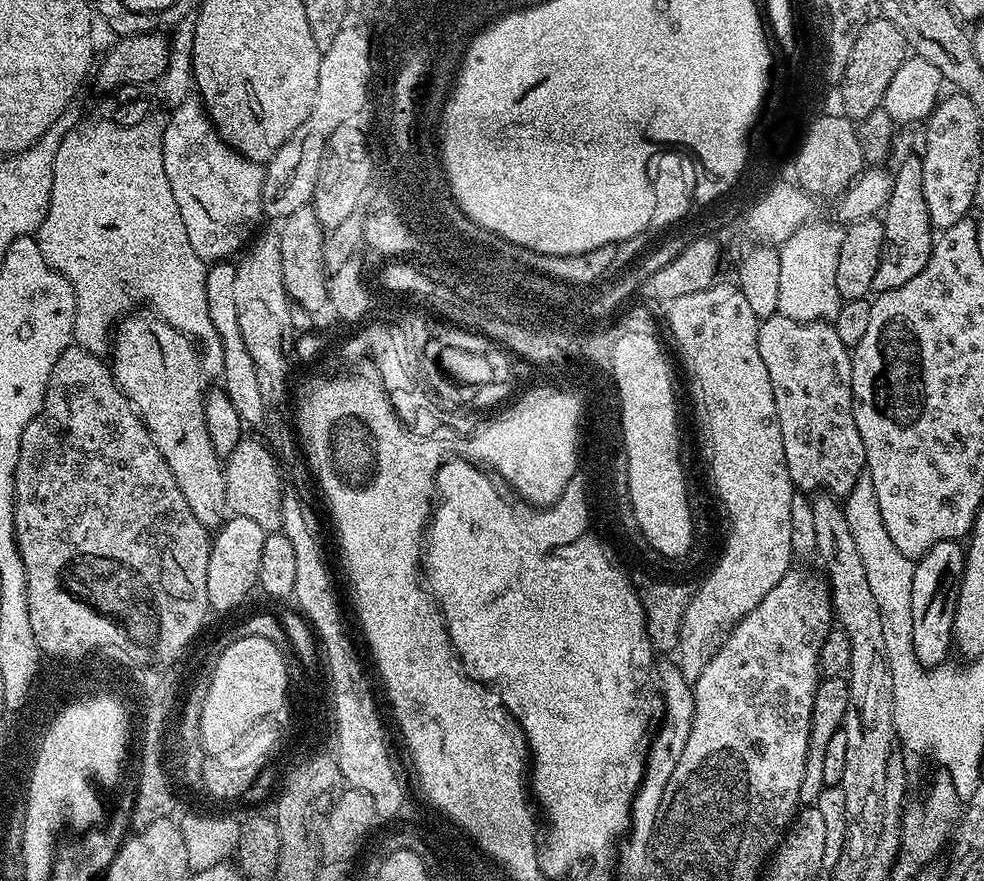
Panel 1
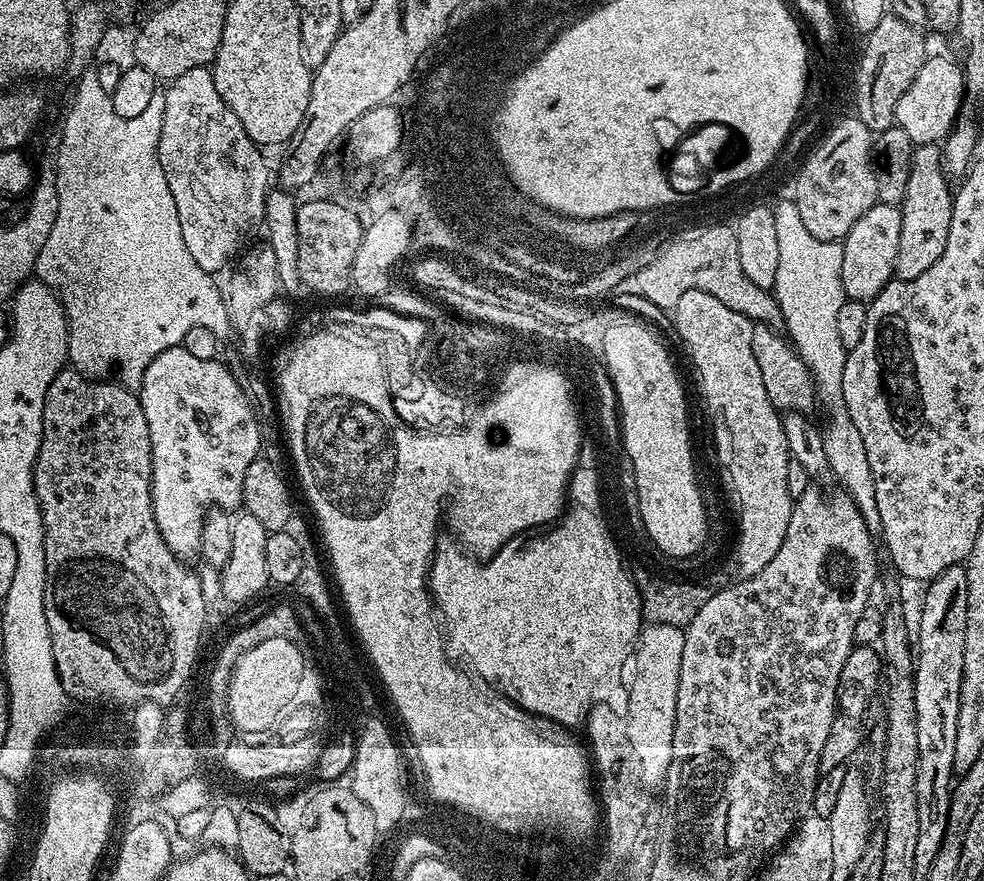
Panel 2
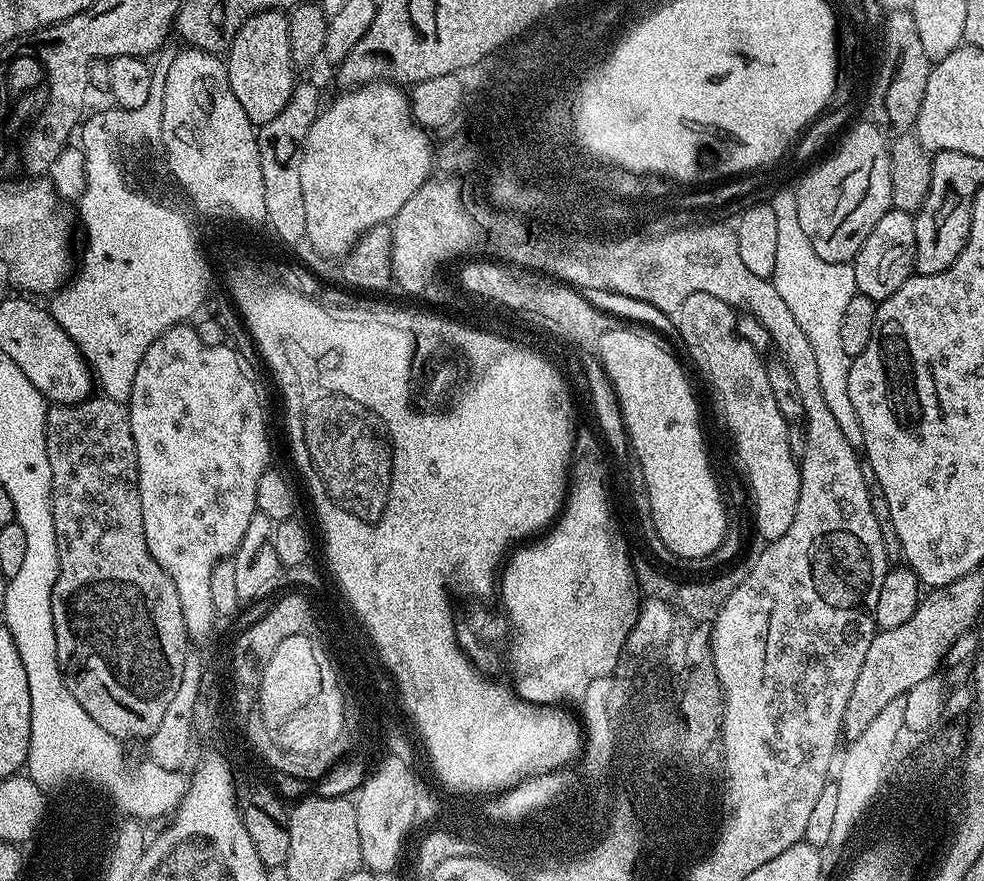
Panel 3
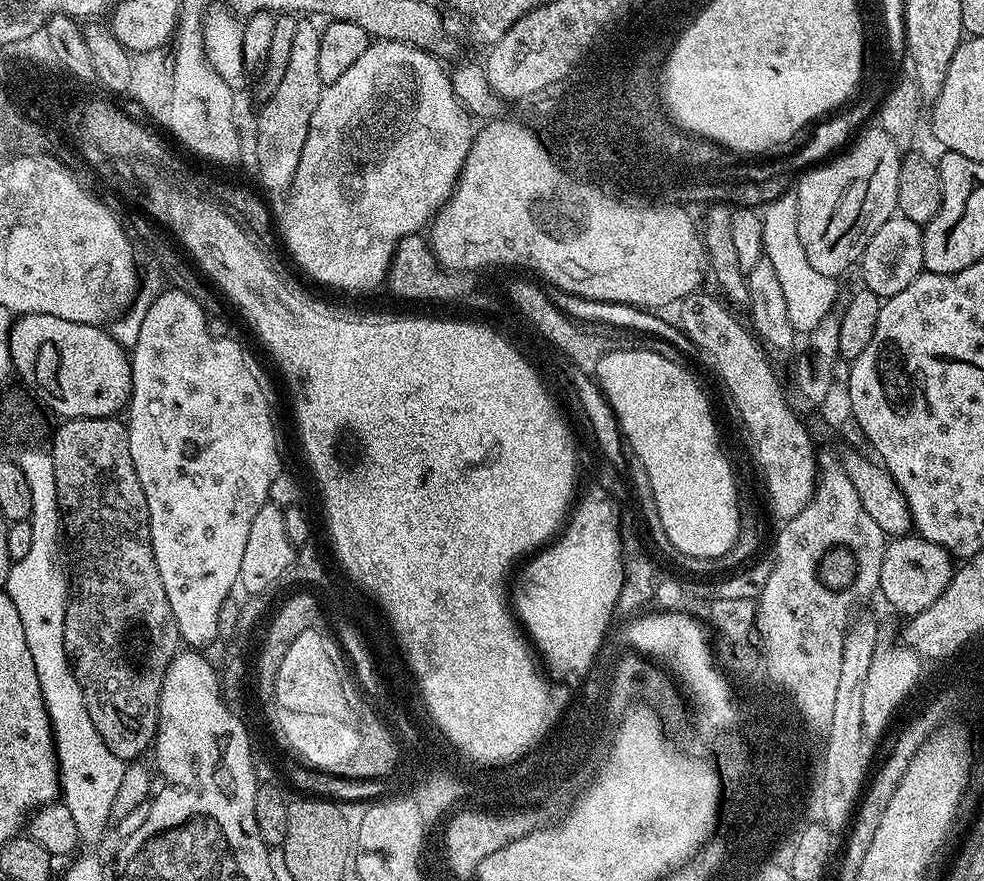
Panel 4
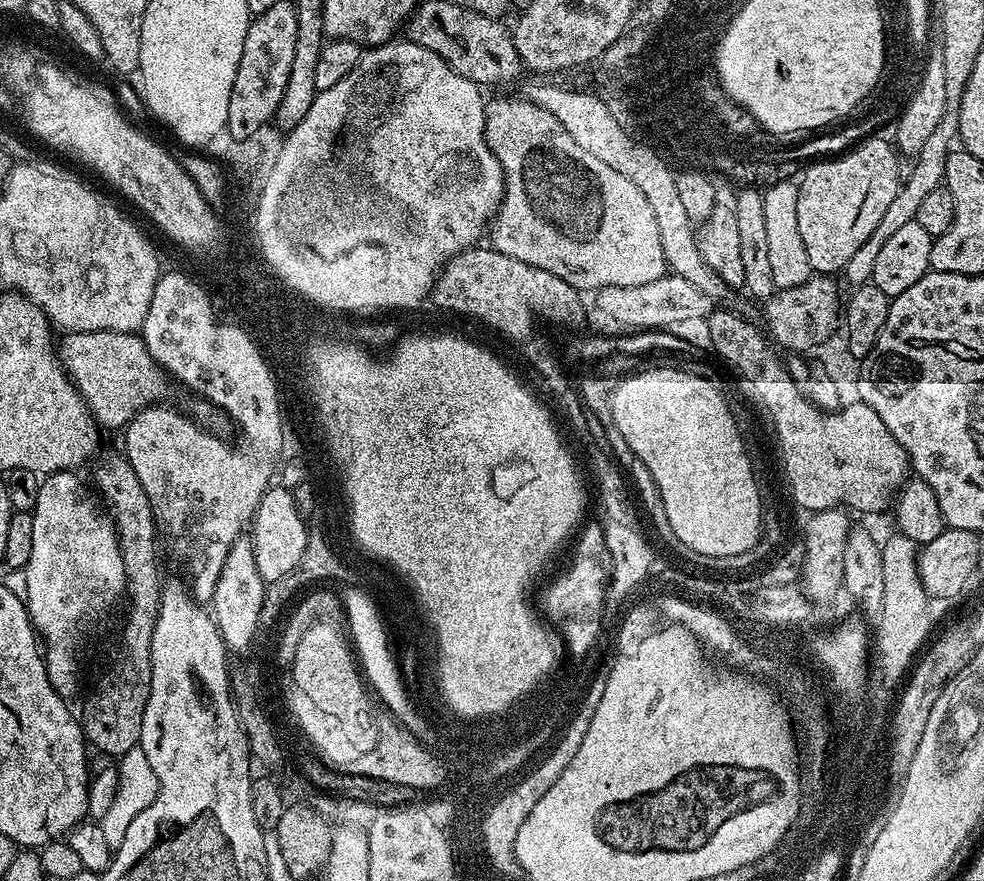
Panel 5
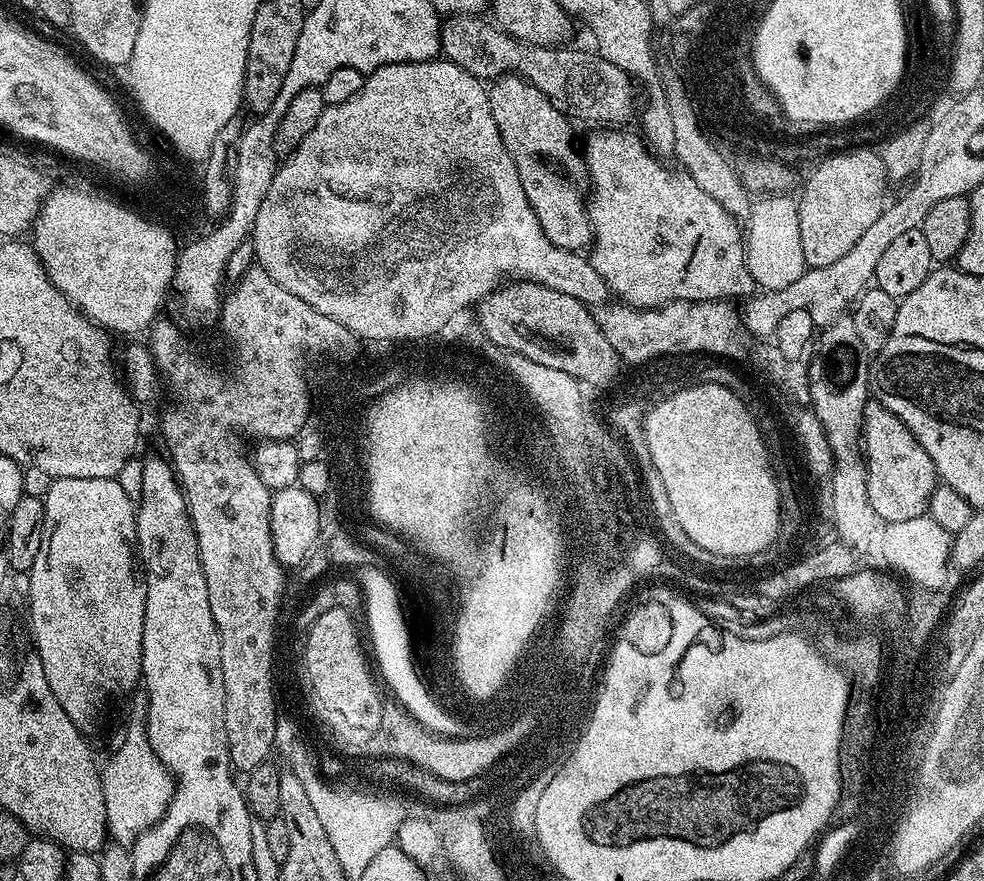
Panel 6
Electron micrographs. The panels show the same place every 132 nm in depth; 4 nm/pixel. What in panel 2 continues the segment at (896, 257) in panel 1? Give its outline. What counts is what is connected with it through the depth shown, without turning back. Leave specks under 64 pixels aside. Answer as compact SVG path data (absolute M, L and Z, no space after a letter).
M939 143L918 144L912 150L910 182L906 184L906 198L899 205L902 214L902 238L898 238L896 259L897 280L913 280L918 274L926 274L942 250L946 250L946 238L950 238L950 214L952 213L953 185L942 167L942 148Z

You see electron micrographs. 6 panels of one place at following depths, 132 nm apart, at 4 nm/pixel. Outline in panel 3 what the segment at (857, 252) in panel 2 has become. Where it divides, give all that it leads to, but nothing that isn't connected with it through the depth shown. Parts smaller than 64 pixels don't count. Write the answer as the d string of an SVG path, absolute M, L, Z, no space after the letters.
M889 208L878 221L878 226L870 230L862 250L858 250L855 260L851 261L854 270L856 291L861 296L874 301L885 300L901 288L914 275L916 266L916 218L911 212Z

